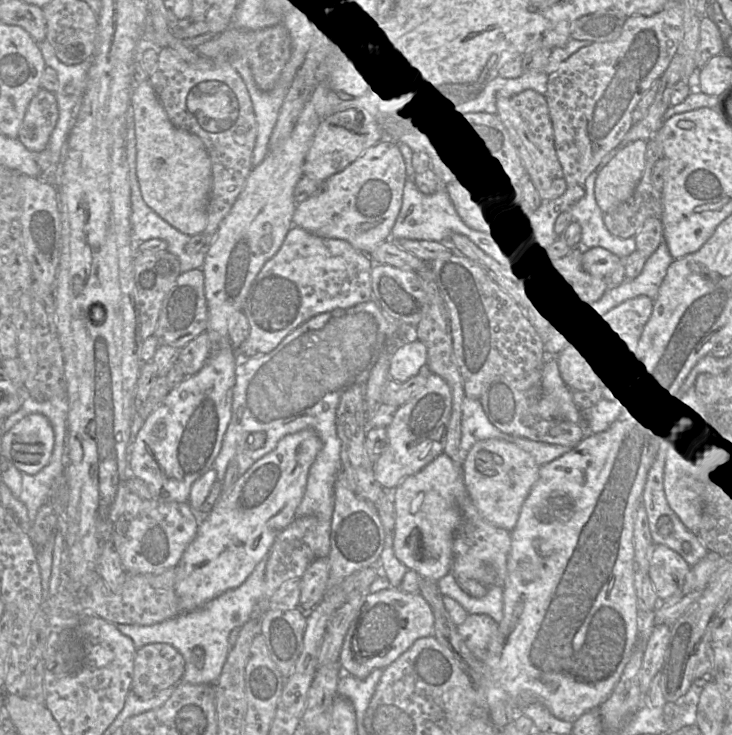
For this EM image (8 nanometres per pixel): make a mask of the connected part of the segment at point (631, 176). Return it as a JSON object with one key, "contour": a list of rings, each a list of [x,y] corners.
{"contour":[[[636,140],[622,149],[600,170],[595,181],[595,199],[608,213],[628,199],[645,170],[646,140]]]}

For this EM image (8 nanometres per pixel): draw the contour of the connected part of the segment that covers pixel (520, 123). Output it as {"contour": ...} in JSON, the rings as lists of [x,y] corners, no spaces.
{"contour":[[[525,90],[496,101],[496,115],[507,129],[520,159],[525,184],[532,188],[541,201],[556,199],[564,194],[568,185],[558,160],[553,125],[545,96]]]}

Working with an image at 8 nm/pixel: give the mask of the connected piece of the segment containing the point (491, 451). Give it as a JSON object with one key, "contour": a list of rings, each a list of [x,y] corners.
{"contour":[[[500,439],[477,442],[462,462],[464,483],[479,514],[490,524],[509,532],[517,524],[522,505],[539,477],[539,468],[529,453]]]}

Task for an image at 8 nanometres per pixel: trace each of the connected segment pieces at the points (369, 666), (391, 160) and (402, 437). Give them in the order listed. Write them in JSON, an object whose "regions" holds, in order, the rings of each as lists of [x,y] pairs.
{"regions":[[[[388,588],[365,596],[342,645],[339,662],[343,671],[358,678],[369,676],[376,669],[384,669],[407,651],[419,638],[433,634],[435,617],[427,600],[420,593]]],[[[382,139],[368,148],[343,171],[321,183],[319,191],[296,205],[293,224],[316,236],[347,241],[369,255],[380,244],[390,241],[399,215],[405,184],[405,161],[392,140]]],[[[431,373],[425,385],[404,405],[397,408],[391,424],[386,428],[388,444],[385,451],[373,465],[376,481],[386,490],[394,490],[406,477],[411,476],[437,456],[443,453],[451,416],[453,396],[447,382],[439,375]]]]}

